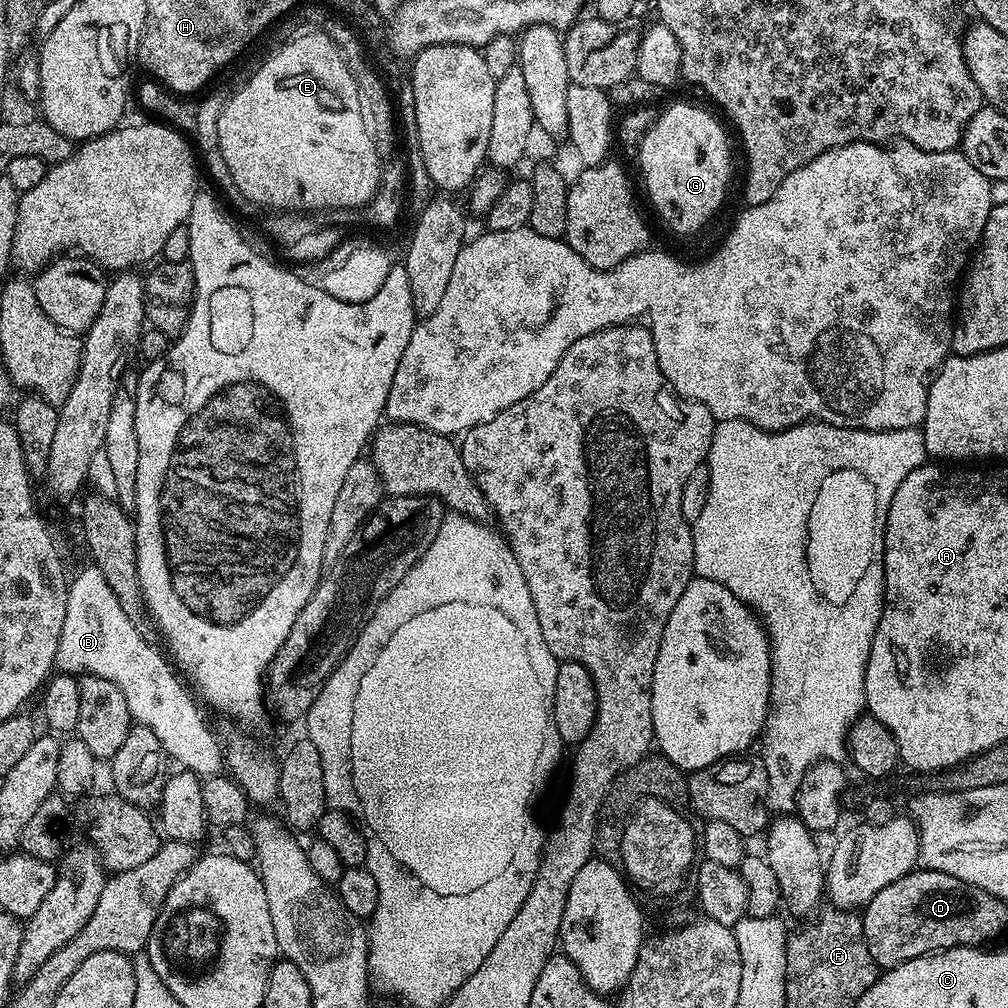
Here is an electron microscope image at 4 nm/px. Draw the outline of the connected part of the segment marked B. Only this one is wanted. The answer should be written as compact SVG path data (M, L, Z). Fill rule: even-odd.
M87 567L76 577L73 575L68 585L66 622L62 624L55 667L61 672L87 673L114 682L122 690L122 698L126 698L133 721L157 735L171 761L201 778L221 775L225 769L223 747L192 701L193 693L184 689L169 657L144 641L145 633L130 622L126 610L114 598L114 590L102 578L102 570Z

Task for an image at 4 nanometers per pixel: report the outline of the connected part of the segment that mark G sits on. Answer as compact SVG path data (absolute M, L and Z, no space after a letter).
M672 104L665 112L661 111L641 136L638 155L648 200L678 235L688 236L698 231L723 206L728 183L732 180L732 152L728 149L728 136L723 126L706 109L695 108L692 104Z

